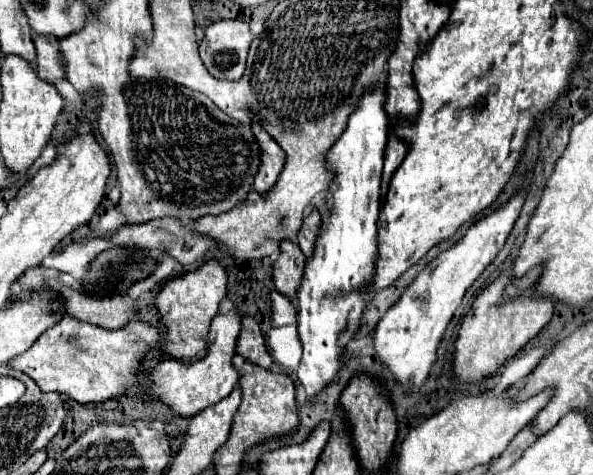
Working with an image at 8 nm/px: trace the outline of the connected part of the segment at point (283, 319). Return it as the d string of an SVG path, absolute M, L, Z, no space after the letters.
M279 291L271 293L271 327L283 327L295 323L297 311L289 297L283 297Z

